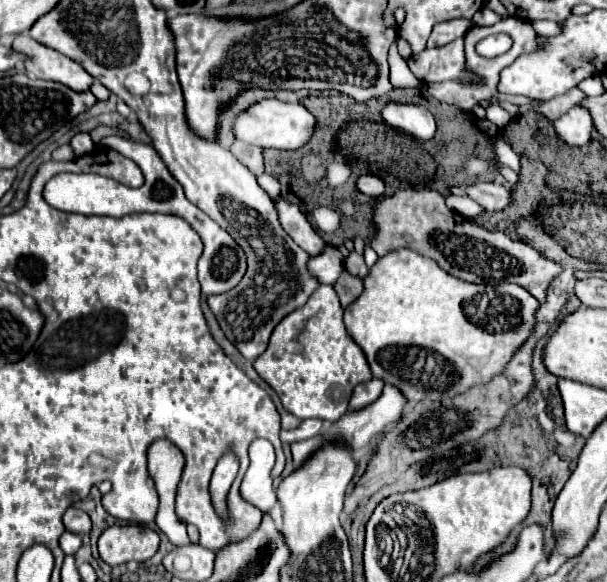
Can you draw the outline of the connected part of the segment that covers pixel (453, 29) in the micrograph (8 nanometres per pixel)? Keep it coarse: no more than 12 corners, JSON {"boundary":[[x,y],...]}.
{"boundary":[[460,18],[438,22],[428,38],[428,48],[446,46],[472,28]]}

